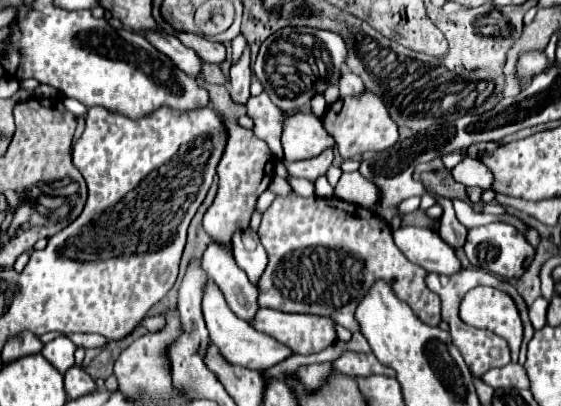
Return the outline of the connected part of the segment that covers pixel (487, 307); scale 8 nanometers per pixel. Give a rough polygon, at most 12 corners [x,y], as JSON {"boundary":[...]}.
{"boundary":[[471,289],[461,319],[503,337],[517,361],[523,325],[513,299]]}

